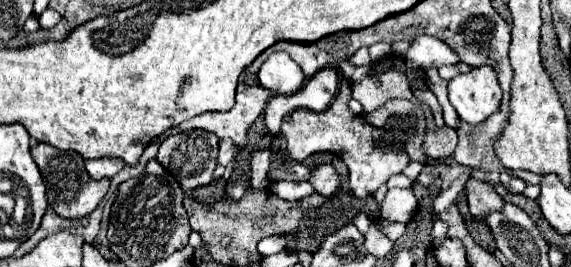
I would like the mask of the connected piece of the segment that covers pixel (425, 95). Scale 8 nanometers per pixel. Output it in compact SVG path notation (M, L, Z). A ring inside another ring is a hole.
M415 90L415 98L431 106L433 116L435 116L435 124L437 124L437 126L445 124L445 122L443 122L443 110L441 110L441 104L439 104L437 96L435 96L431 90Z

